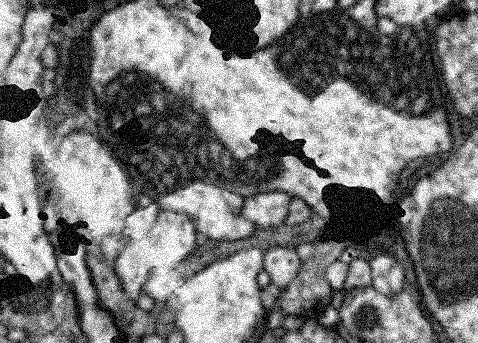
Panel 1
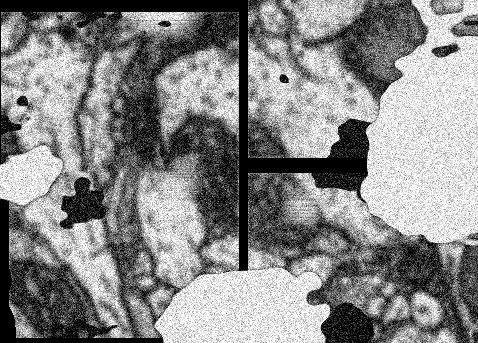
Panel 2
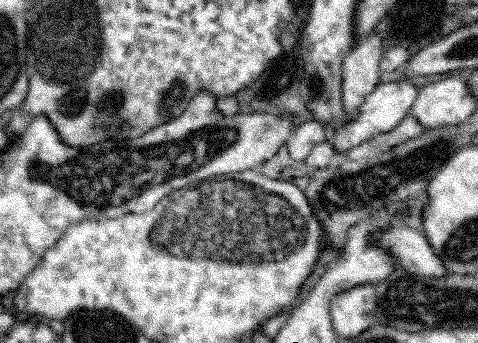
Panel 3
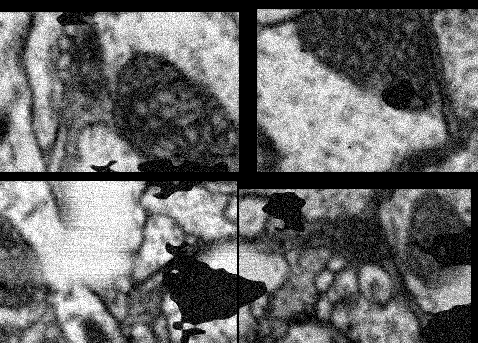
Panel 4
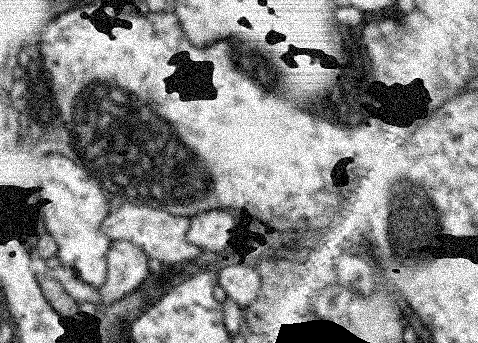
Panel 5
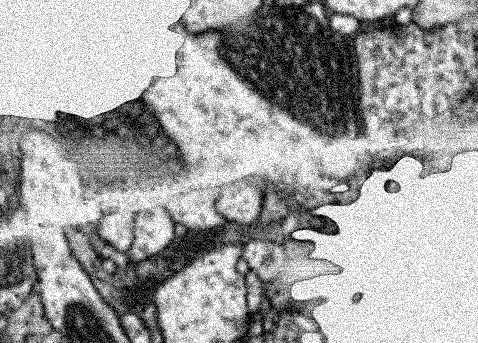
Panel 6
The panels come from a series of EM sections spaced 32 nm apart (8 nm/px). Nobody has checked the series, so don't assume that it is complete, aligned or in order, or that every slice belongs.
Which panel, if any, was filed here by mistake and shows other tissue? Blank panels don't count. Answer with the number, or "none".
3

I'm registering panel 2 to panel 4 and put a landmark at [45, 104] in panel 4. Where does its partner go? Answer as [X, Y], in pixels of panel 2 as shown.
[97, 164]

